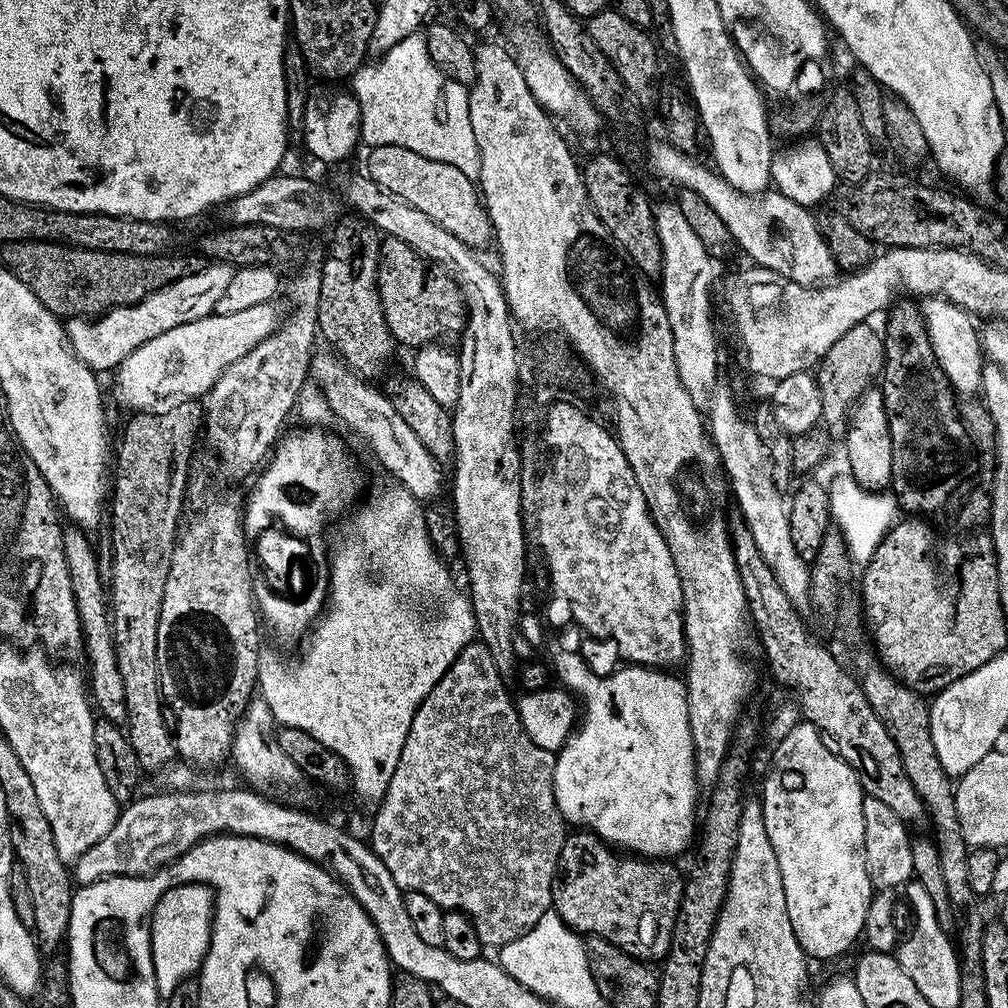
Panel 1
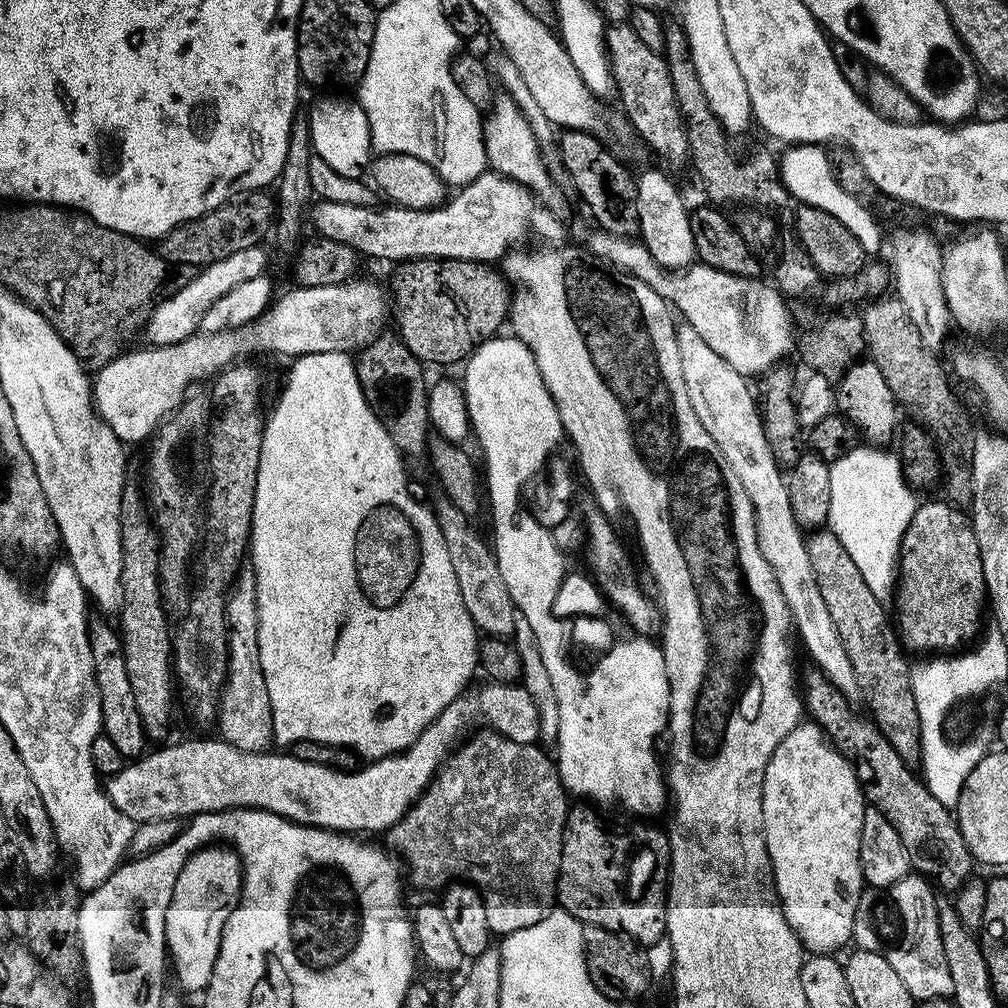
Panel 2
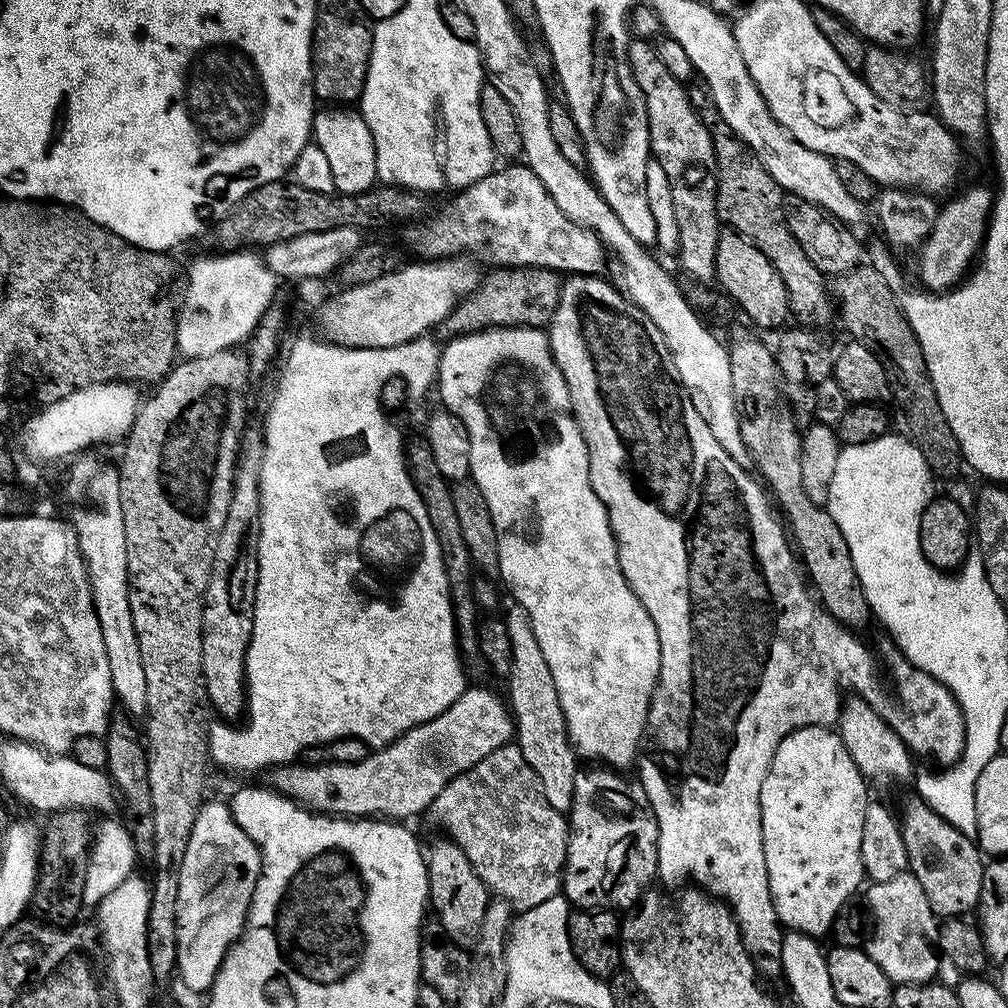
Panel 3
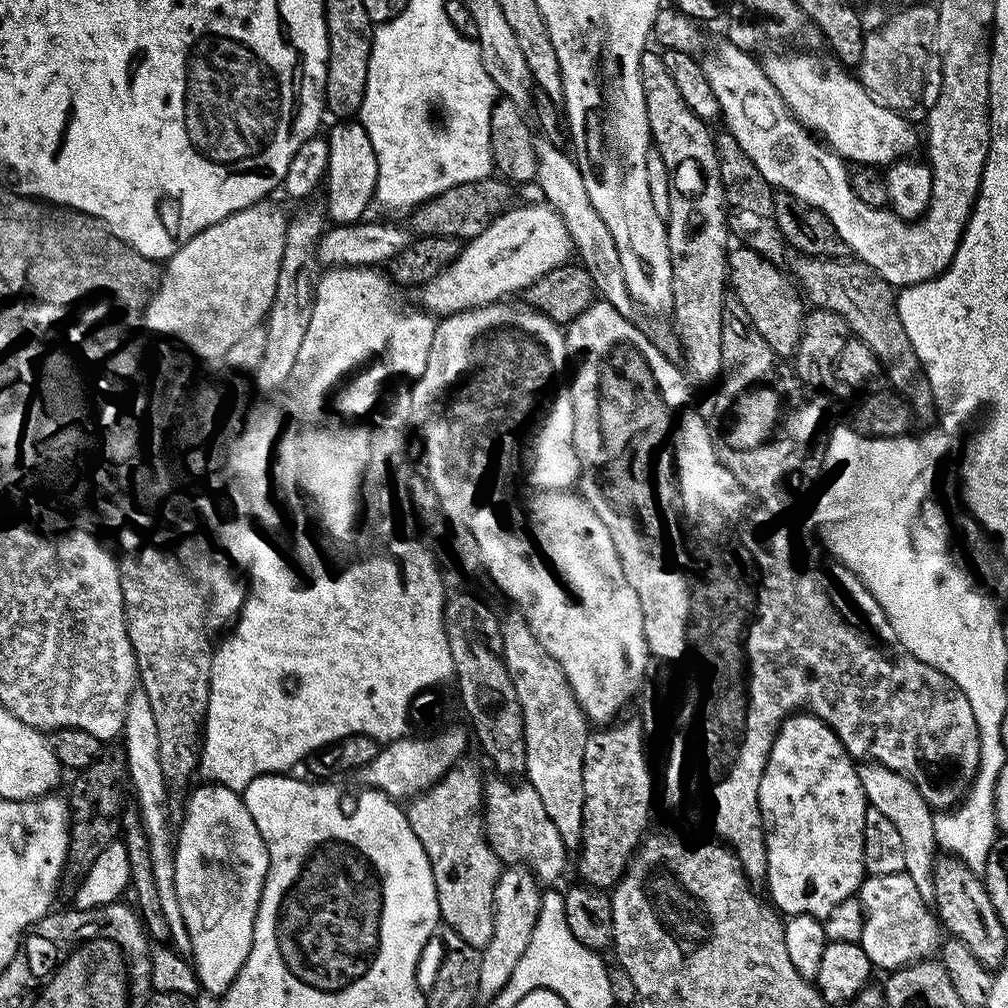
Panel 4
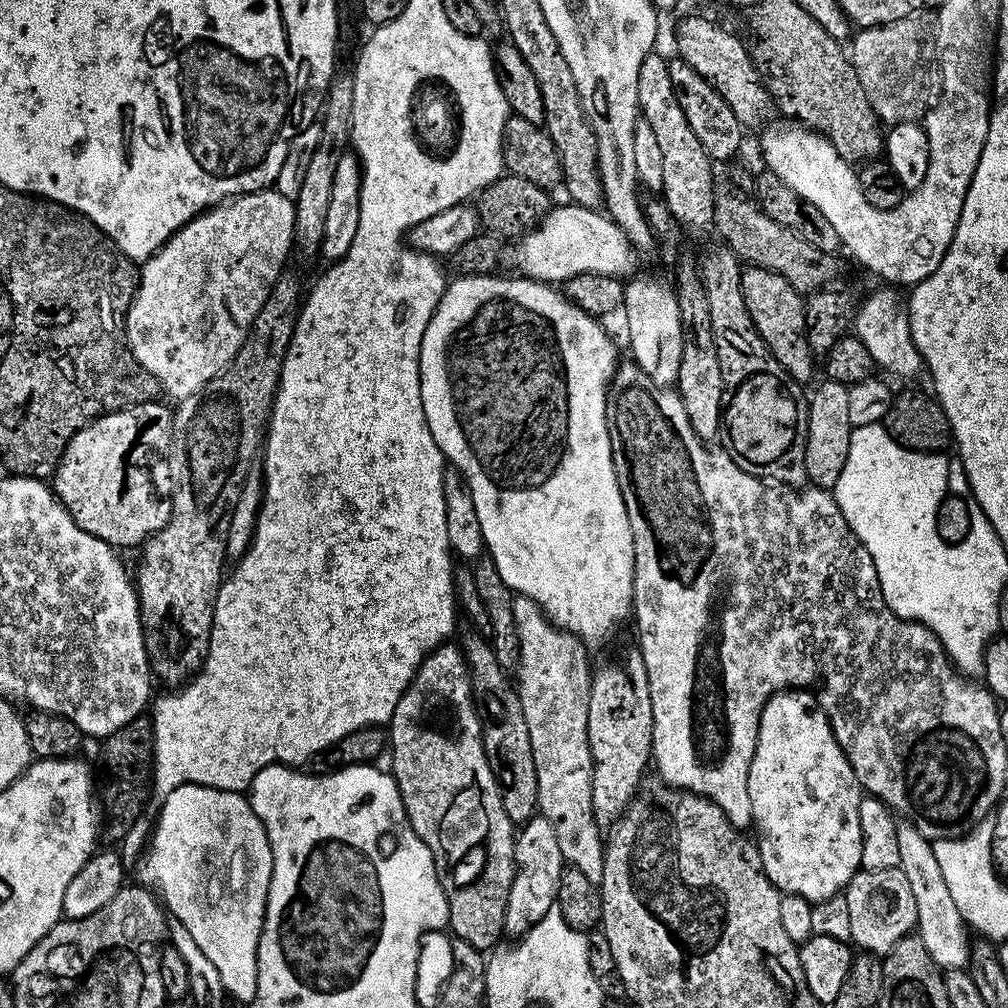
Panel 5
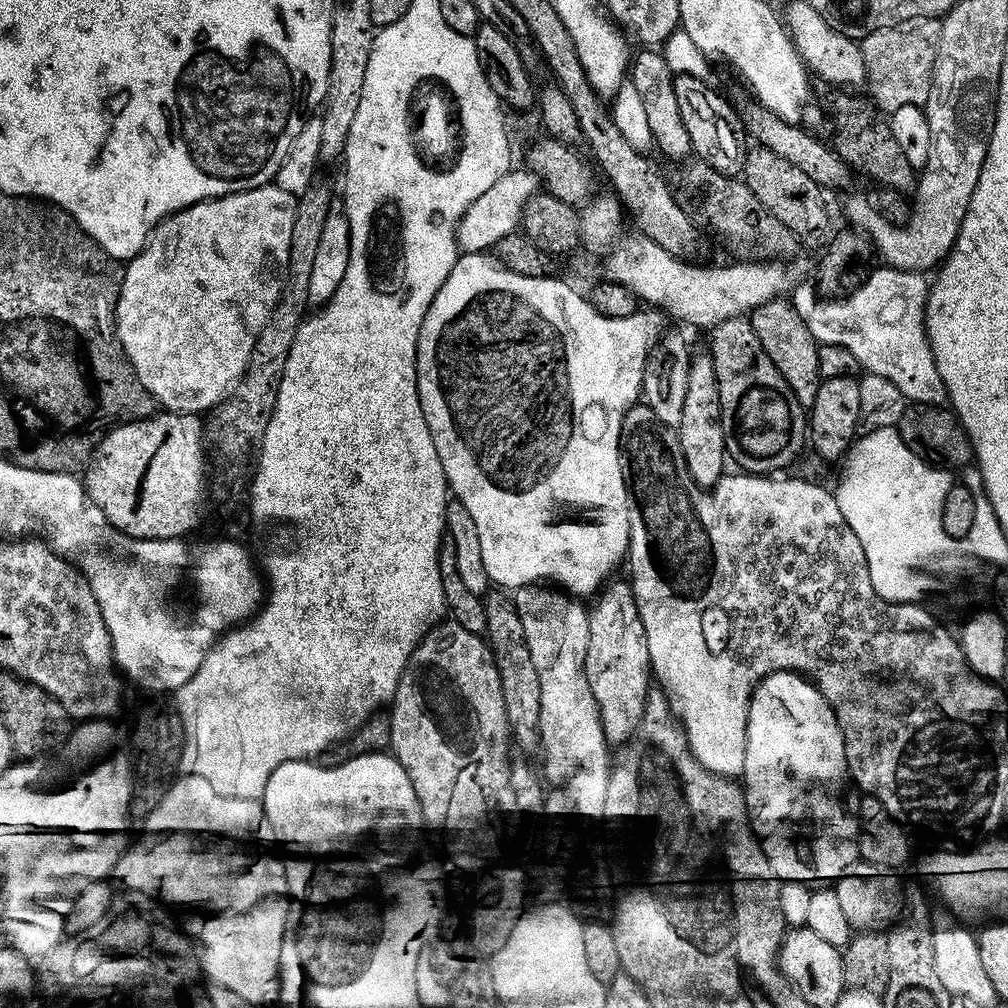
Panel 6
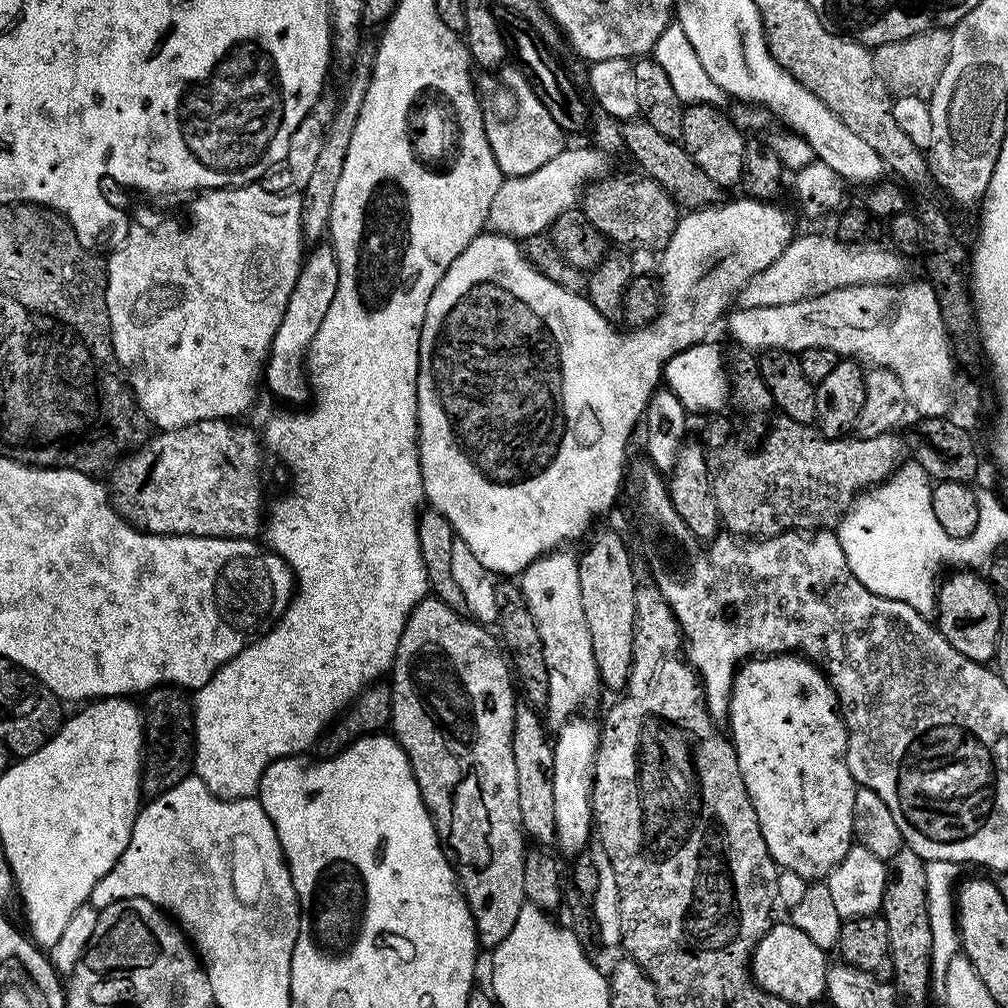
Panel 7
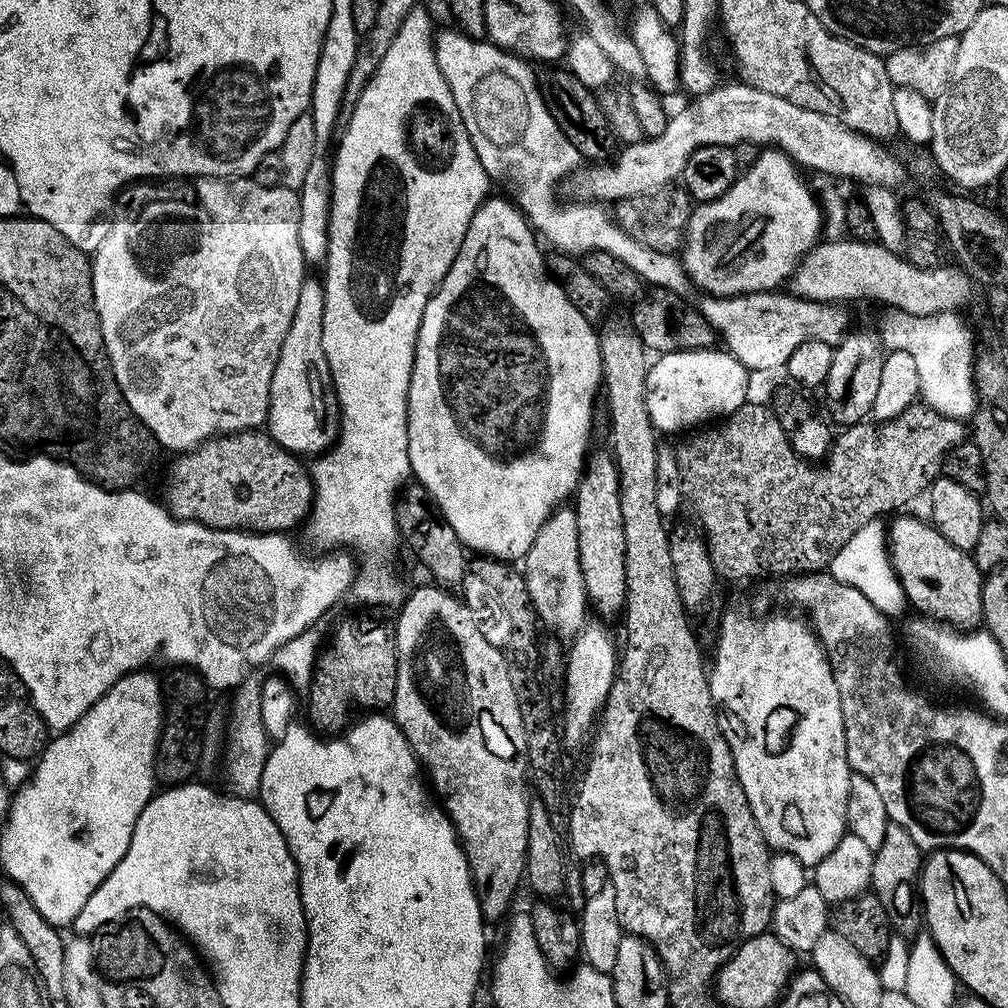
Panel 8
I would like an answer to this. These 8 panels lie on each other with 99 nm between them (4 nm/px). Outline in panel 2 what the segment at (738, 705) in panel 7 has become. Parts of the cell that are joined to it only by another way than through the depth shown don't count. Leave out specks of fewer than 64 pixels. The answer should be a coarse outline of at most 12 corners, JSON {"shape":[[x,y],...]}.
{"shape":[[814,722],[774,750],[762,814],[786,922],[851,941],[866,801]]}

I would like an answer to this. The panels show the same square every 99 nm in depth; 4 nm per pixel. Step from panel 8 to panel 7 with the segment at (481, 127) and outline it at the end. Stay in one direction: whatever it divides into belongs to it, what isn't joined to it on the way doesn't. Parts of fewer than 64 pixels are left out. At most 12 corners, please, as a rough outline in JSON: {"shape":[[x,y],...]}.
{"shape":[[519,67],[478,84],[501,177],[528,176],[563,152]]}

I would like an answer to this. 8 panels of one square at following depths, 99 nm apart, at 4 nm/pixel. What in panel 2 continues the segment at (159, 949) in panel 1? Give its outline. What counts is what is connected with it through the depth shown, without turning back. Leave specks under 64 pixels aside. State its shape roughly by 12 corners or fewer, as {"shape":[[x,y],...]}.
{"shape":[[228,846],[172,881],[164,943],[185,993],[207,989],[243,884]]}

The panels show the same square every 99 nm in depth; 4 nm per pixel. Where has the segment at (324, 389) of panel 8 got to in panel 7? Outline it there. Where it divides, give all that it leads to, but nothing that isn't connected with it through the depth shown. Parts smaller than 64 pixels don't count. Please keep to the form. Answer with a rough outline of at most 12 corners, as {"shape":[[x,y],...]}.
{"shape":[[331,247],[307,253],[266,357],[268,388],[296,400],[306,353],[338,290]]}

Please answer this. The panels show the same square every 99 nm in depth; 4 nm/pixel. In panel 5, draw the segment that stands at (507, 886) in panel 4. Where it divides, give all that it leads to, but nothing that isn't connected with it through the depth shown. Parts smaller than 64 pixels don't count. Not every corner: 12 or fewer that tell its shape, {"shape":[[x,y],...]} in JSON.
{"shape":[[554,826],[519,829],[505,933],[519,938],[556,908],[565,870]]}

